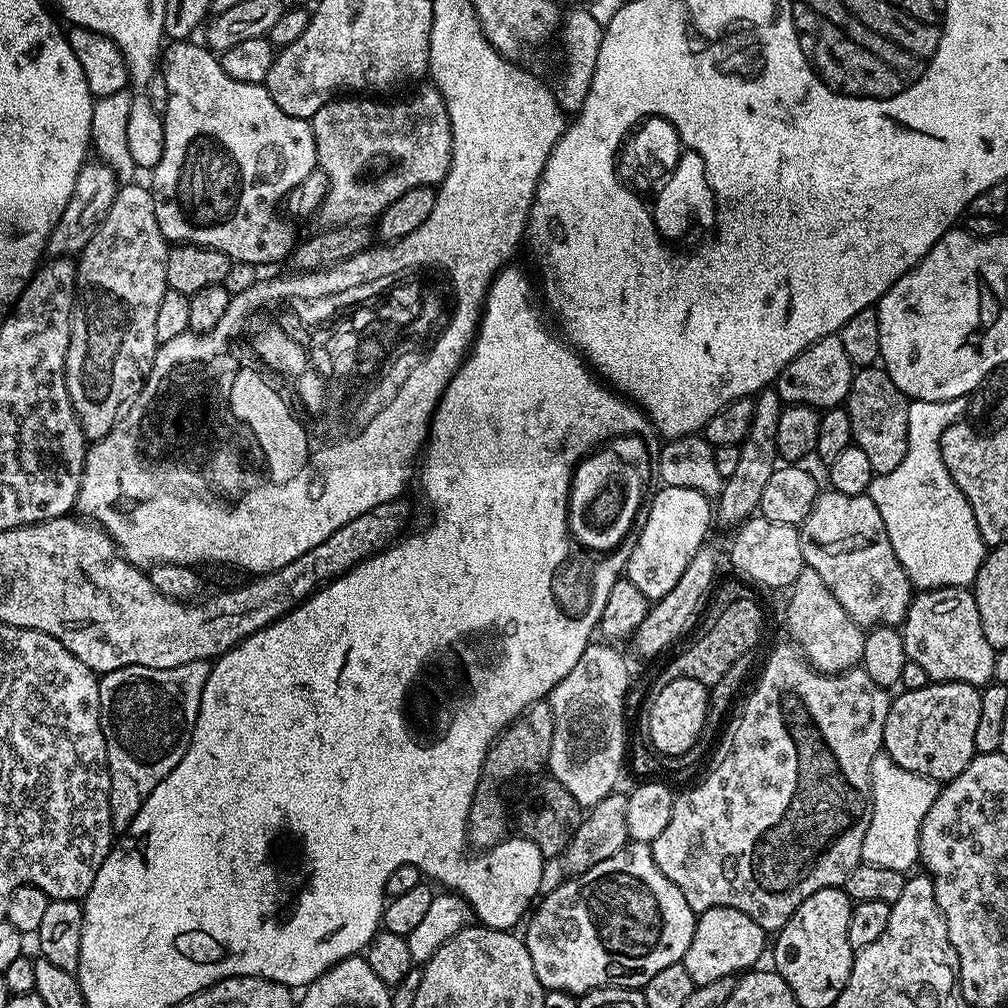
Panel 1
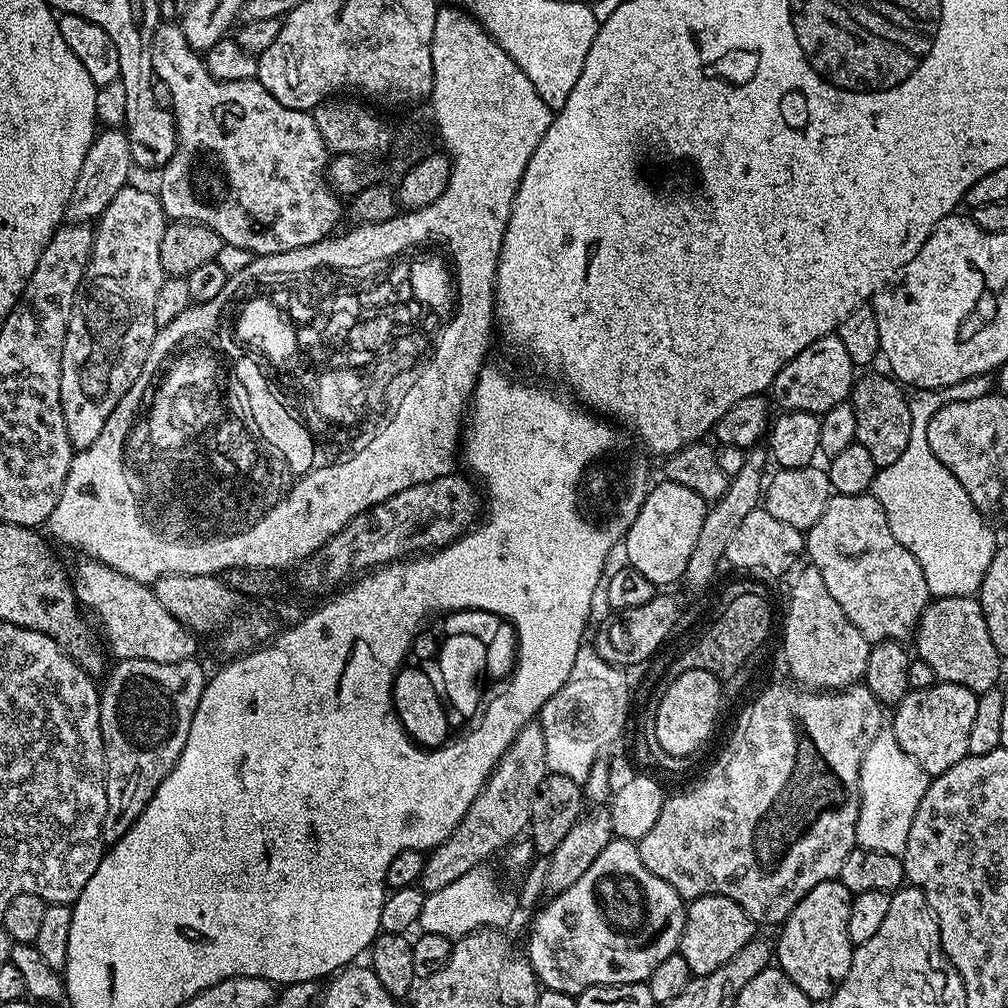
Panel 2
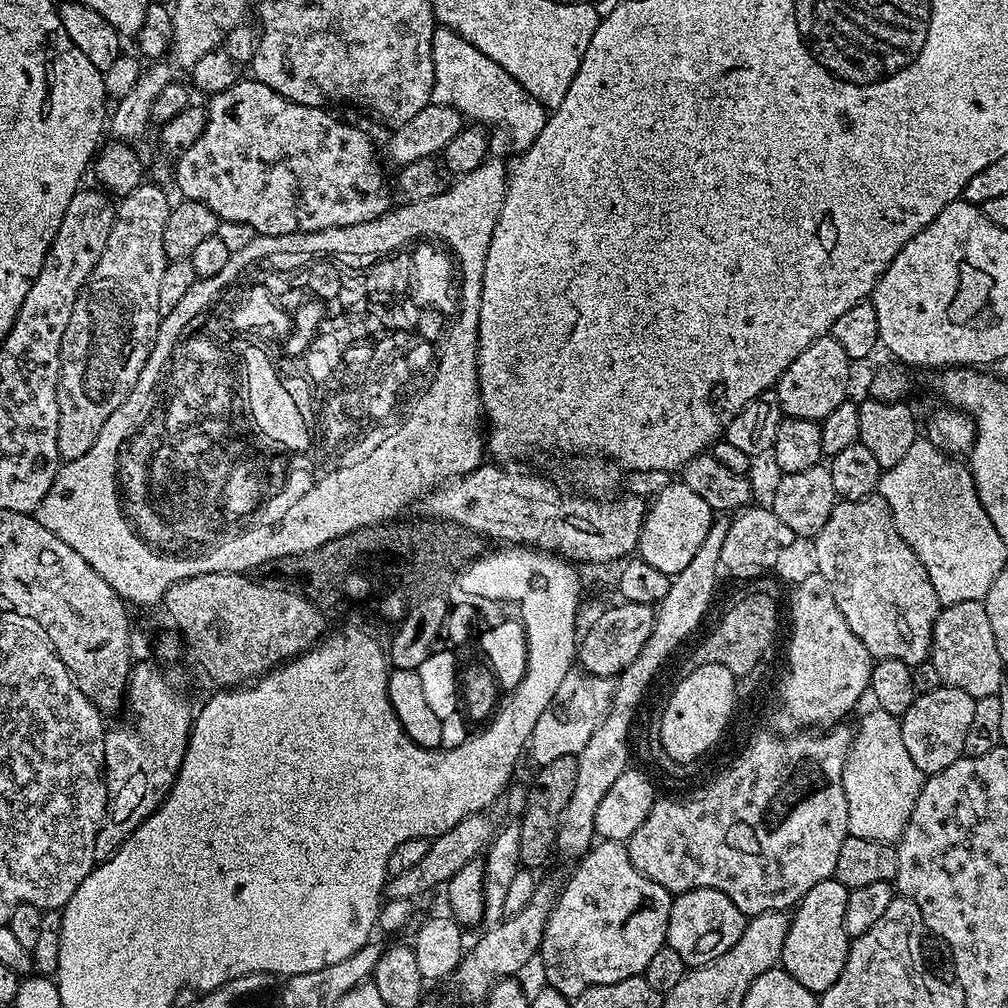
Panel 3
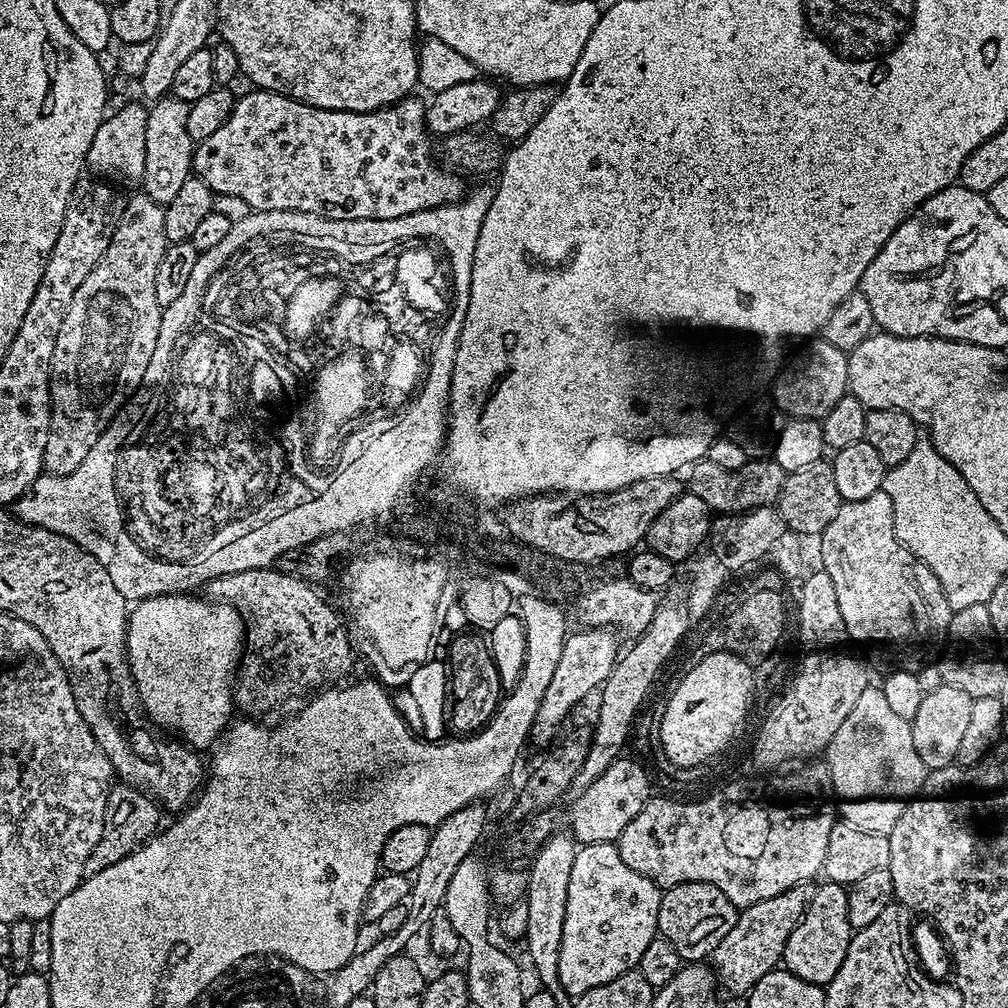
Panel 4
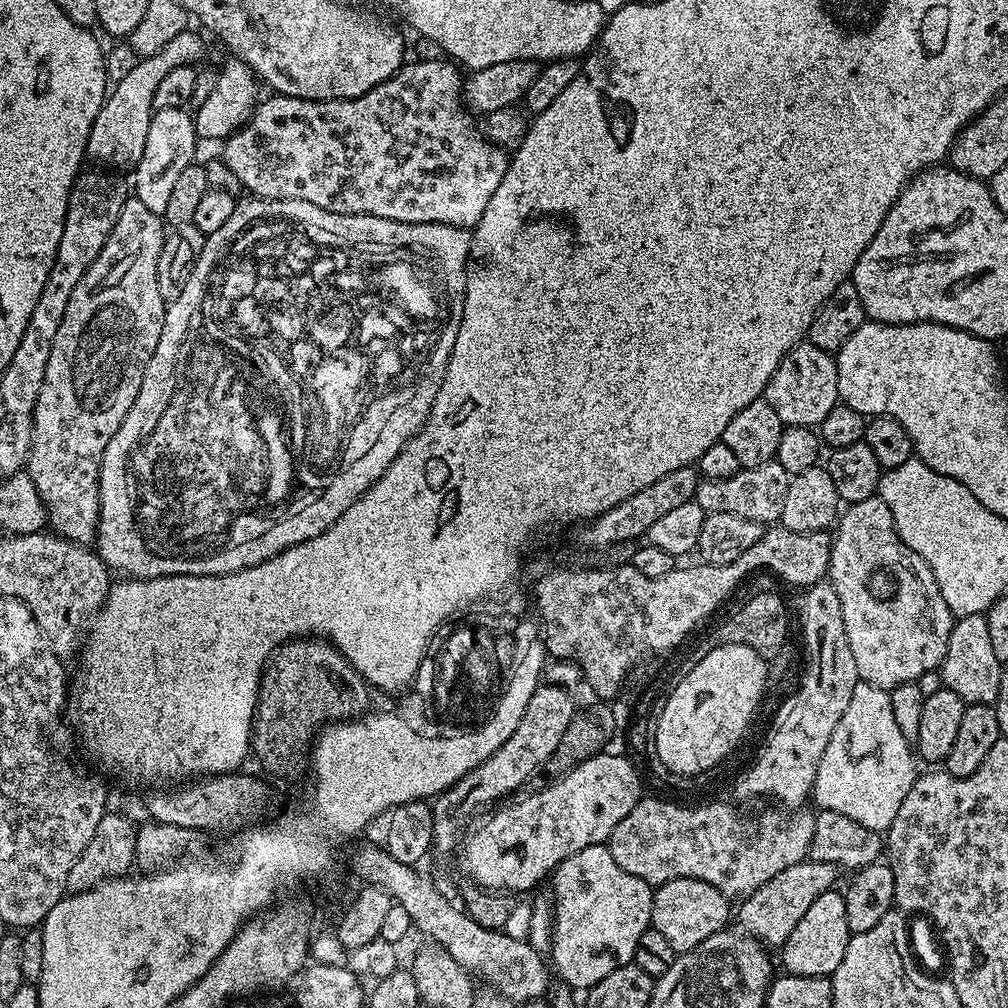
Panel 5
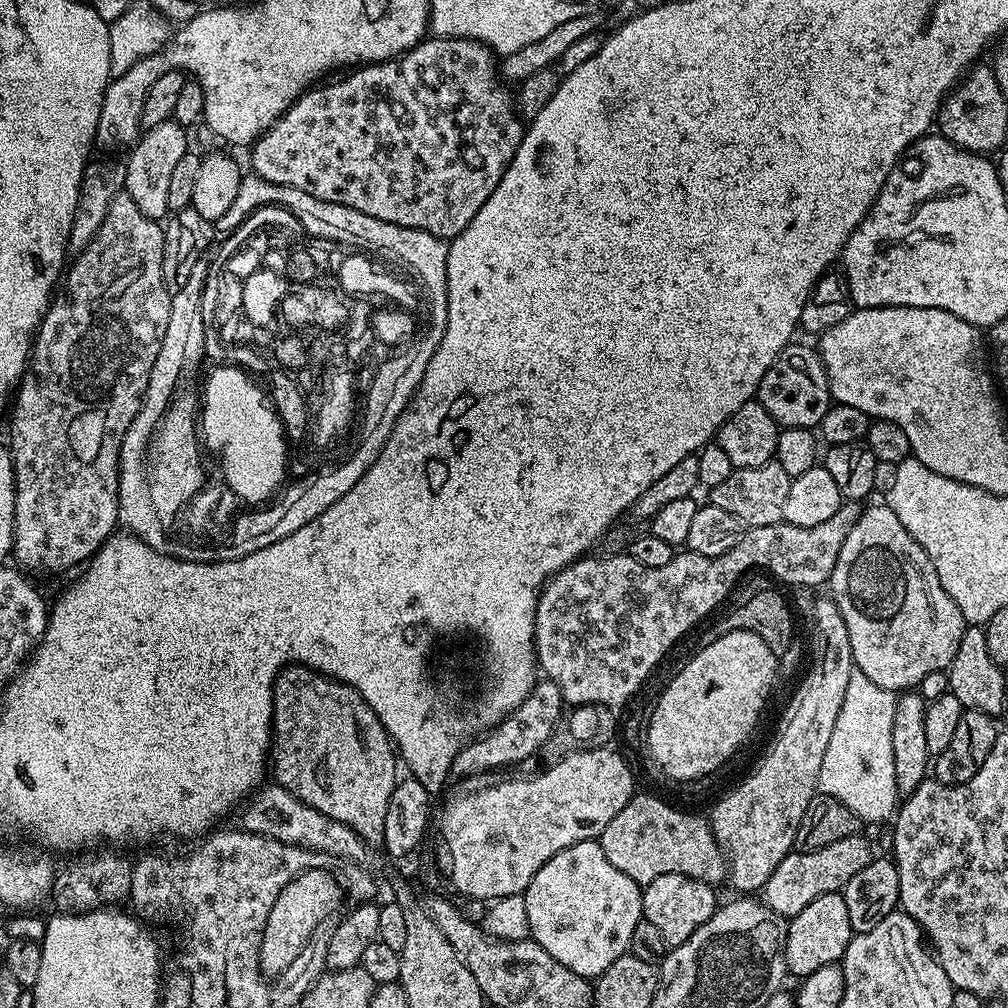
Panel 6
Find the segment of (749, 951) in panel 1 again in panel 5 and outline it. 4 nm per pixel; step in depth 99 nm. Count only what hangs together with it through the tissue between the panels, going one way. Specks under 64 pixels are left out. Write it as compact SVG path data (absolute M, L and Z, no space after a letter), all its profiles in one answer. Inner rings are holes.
M674 878L653 891L651 927L670 941L676 953L689 952L698 946L698 942L706 942L710 934L725 931L728 904L729 897L714 890L710 882L702 882L698 878Z

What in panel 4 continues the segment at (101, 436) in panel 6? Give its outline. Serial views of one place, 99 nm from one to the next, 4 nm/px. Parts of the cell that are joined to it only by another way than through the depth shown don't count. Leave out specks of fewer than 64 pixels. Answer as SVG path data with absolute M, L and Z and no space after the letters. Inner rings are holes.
M137 194L137 196L129 195L124 201L122 218L120 223L116 225L114 238L110 238L110 246L106 246L102 258L96 263L94 270L90 270L90 274L86 274L86 282L82 282L82 286L78 286L78 290L74 290L74 298L70 298L70 306L66 310L66 318L62 318L62 330L58 330L58 338L54 342L52 383L50 385L52 390L52 421L48 427L48 441L44 451L44 467L51 475L65 476L70 474L83 462L90 450L90 446L94 446L94 442L106 430L108 423L131 400L140 383L143 382L146 366L150 366L150 358L154 354L154 346L158 346L162 305L158 302L156 279L158 278L158 266L162 262L162 254L169 243L169 240L164 236L164 205L154 202L154 198L143 194Z

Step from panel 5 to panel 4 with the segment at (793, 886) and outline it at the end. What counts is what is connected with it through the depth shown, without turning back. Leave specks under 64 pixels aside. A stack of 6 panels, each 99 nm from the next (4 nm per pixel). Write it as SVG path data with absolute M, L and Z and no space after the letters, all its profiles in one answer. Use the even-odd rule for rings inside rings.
M811 883L798 884L785 892L774 894L772 898L766 898L766 902L754 902L754 906L743 909L737 915L734 930L730 930L730 934L718 942L710 957L711 967L725 993L747 994L752 991L758 978L778 967L784 959L786 942L790 934L794 934L794 926L798 926L813 891Z

